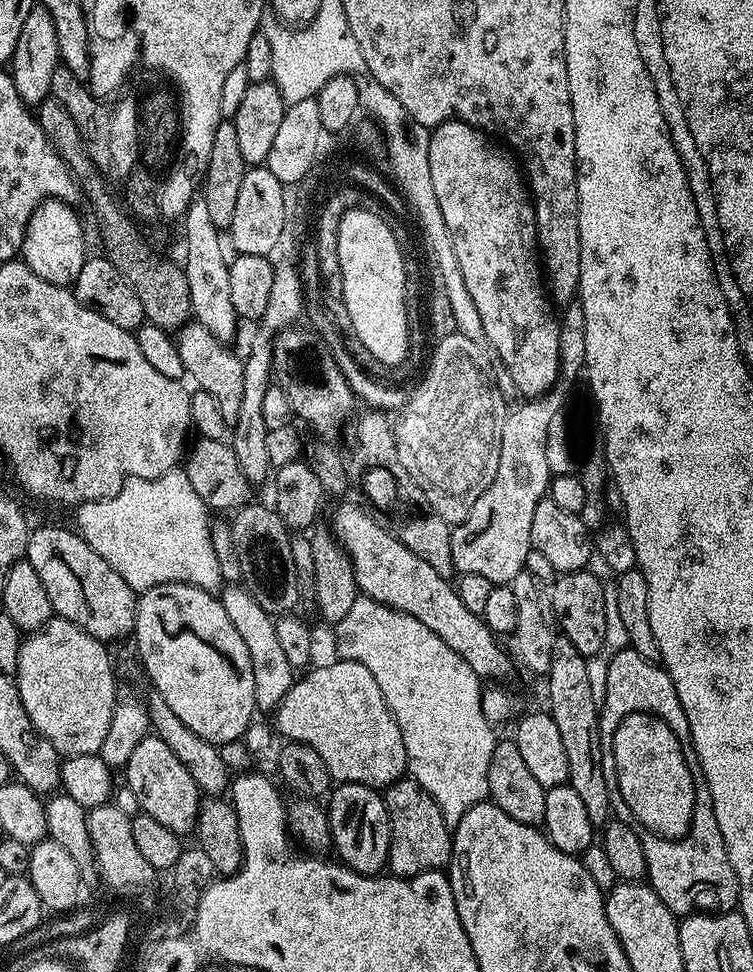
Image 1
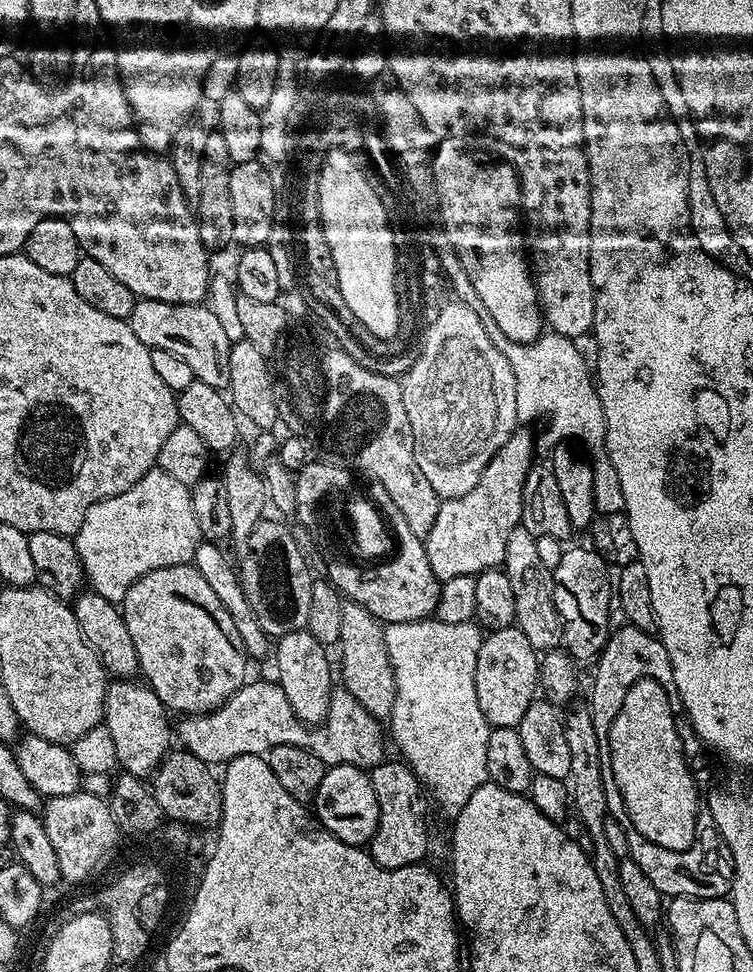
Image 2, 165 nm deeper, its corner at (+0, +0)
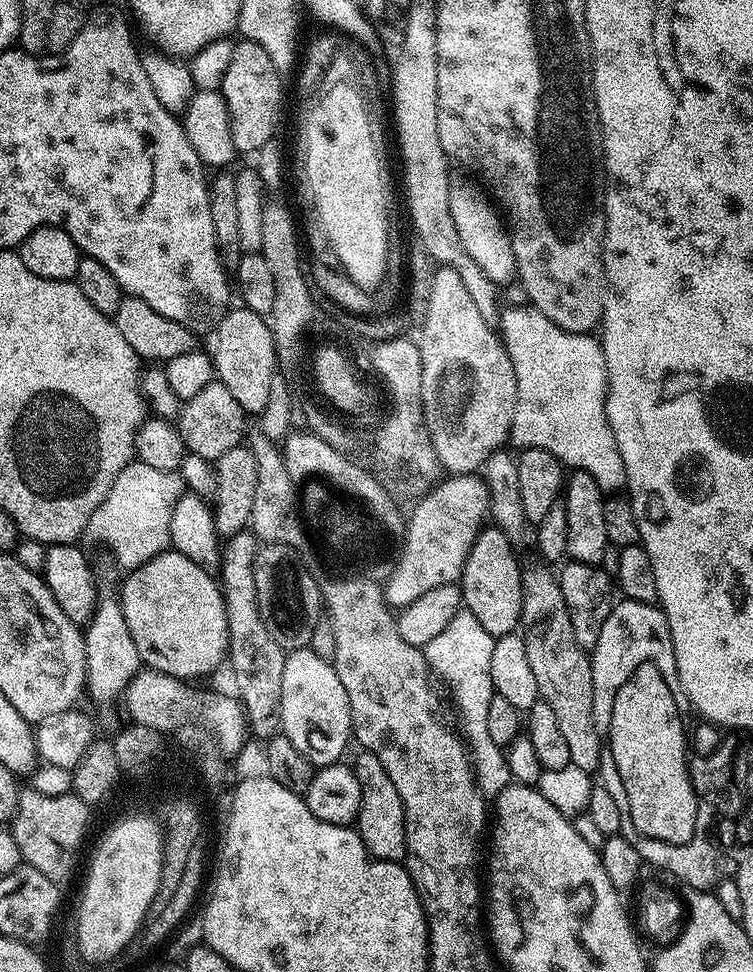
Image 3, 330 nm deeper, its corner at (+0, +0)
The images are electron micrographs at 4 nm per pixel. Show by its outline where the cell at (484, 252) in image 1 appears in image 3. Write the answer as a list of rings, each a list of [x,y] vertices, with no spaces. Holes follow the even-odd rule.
[[[457,179],[451,183],[450,215],[454,217],[454,226],[458,229],[458,238],[462,238],[462,246],[466,246],[466,254],[474,258],[477,266],[482,266],[482,274],[486,274],[486,278],[493,280],[497,286],[504,286],[511,280],[513,283],[517,275],[512,238],[497,205],[479,183],[476,185],[468,180]]]

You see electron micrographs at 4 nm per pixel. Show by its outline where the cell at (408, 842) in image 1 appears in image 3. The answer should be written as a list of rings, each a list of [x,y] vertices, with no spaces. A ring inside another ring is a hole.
[[[363,750],[357,753],[354,771],[362,790],[362,802],[354,827],[373,860],[403,861],[408,851],[406,850],[406,818],[402,798],[398,798],[398,789],[394,786],[394,782],[390,782],[390,774],[386,774],[386,766],[382,766],[382,762],[378,762],[374,754]]]

